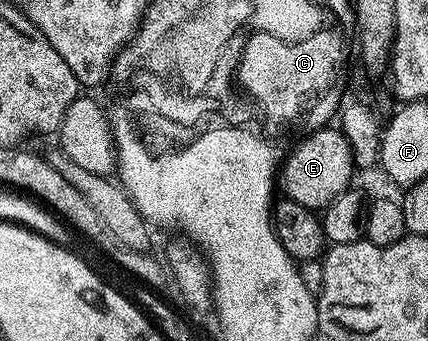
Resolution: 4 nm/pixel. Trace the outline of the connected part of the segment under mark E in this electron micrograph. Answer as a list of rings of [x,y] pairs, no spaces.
[[[336,126],[321,127],[302,143],[295,144],[293,152],[290,155],[288,152],[279,167],[279,187],[289,194],[286,196],[292,202],[314,209],[328,207],[335,197],[339,197],[339,193],[350,190],[352,179],[354,182],[355,164],[351,145],[347,145],[347,137]]]

